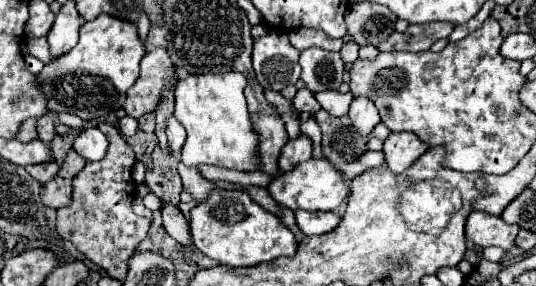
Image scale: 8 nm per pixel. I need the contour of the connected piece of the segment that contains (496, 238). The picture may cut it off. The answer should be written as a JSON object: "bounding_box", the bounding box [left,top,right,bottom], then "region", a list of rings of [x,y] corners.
{"bounding_box":[465,211,519,249],"region":[[[473,211],[465,223],[467,239],[471,239],[477,247],[501,247],[511,249],[513,241],[519,233],[517,225],[509,225],[499,215],[487,215],[481,211]]]}

